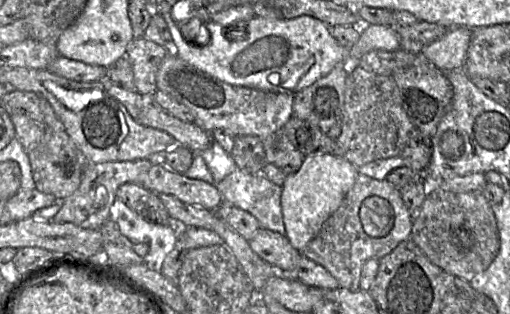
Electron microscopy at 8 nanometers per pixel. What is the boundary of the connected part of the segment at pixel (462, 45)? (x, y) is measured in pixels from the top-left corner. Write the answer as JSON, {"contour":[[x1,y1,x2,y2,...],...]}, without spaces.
{"contour":[[454,27,440,39,426,46,421,54,442,72,461,70,466,61,472,29]]}

